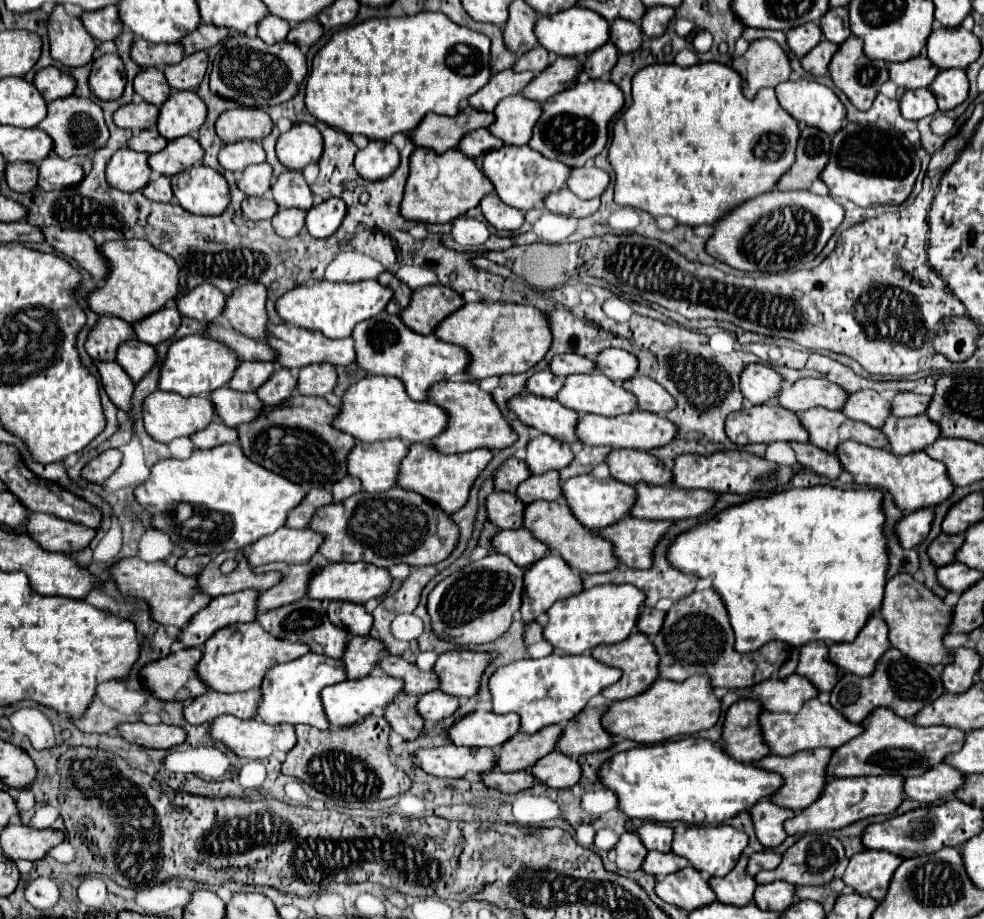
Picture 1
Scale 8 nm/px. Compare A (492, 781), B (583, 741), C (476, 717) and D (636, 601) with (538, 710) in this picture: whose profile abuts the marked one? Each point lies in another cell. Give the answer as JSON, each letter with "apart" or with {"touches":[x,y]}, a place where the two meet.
{"A":"apart","B":{"touches":[574,716]},"C":{"touches":[508,712]},"D":{"touches":[570,654]}}

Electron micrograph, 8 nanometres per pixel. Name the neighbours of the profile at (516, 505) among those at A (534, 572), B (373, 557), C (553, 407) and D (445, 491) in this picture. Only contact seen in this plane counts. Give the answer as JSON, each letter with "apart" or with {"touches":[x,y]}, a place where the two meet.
{"A":"apart","B":"apart","C":"apart","D":"apart"}

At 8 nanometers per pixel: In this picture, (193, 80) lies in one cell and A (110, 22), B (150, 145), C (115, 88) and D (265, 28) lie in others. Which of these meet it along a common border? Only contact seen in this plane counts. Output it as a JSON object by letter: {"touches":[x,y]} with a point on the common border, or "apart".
{"A":"apart","B":"apart","C":"apart","D":"apart"}

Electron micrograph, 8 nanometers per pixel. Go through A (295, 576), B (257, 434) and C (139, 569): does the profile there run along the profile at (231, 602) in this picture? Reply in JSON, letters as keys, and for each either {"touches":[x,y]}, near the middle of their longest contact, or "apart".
{"A":{"touches":[256,601]},"B":"apart","C":{"touches":[196,612]}}

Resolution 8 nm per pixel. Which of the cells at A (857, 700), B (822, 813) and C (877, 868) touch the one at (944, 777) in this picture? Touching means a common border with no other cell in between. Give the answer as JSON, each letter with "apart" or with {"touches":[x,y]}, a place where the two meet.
{"A":"apart","B":{"touches":[902,788]},"C":"apart"}

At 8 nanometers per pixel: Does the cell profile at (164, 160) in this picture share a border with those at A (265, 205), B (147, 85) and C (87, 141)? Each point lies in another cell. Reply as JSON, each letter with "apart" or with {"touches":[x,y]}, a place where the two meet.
{"A":"apart","B":"apart","C":"apart"}

